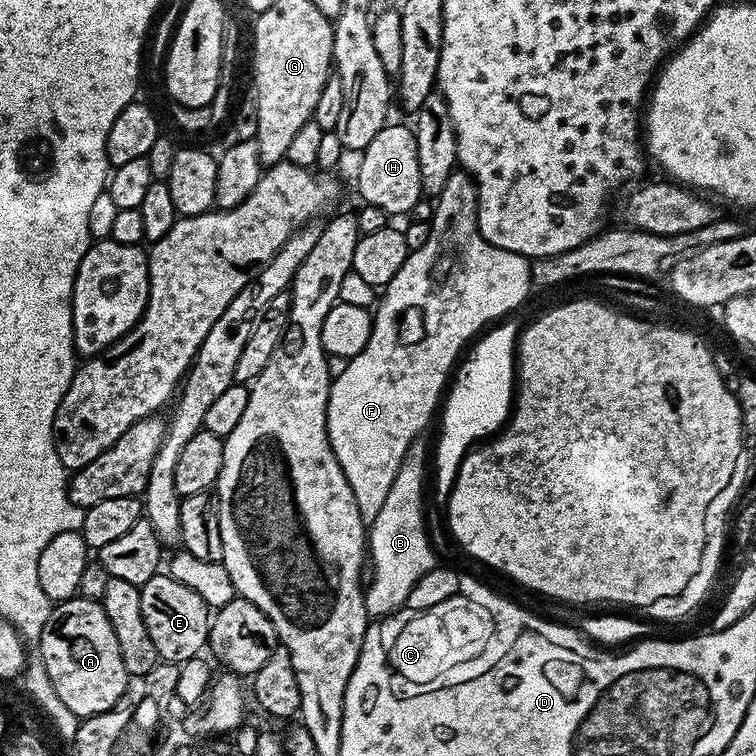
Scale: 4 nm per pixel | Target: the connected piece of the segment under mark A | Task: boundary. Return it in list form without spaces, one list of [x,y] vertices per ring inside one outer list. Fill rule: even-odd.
[[[77,594],[71,600],[59,601],[53,607],[50,618],[46,618],[46,626],[42,626],[38,647],[39,663],[44,665],[54,690],[58,690],[58,698],[62,698],[62,702],[66,702],[66,706],[70,706],[78,718],[108,712],[123,701],[120,699],[128,688],[130,677],[122,662],[122,650],[118,650],[118,638],[114,638],[114,626],[110,626],[110,618],[106,618],[106,610],[99,600],[88,600]]]

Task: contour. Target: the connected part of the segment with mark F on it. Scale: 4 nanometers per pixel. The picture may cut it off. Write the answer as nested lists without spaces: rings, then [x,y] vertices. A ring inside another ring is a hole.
[[[457,170],[450,174],[450,179],[446,182],[446,190],[442,190],[442,194],[435,197],[436,209],[433,210],[432,220],[430,219],[428,224],[426,246],[422,246],[422,250],[408,253],[406,262],[402,262],[402,270],[398,270],[398,274],[394,274],[394,278],[390,278],[390,282],[383,289],[382,295],[375,305],[372,329],[376,331],[376,348],[380,348],[380,352],[376,352],[376,356],[380,356],[380,360],[388,360],[388,364],[380,364],[380,368],[372,368],[372,344],[366,342],[365,348],[357,356],[347,361],[345,369],[334,377],[330,386],[328,405],[326,406],[326,430],[330,438],[330,446],[334,450],[334,458],[338,458],[338,466],[342,466],[342,474],[346,474],[346,482],[350,482],[350,490],[354,490],[354,498],[358,502],[358,514],[362,514],[365,525],[368,526],[371,526],[374,518],[378,518],[379,512],[382,511],[382,506],[386,503],[386,494],[390,494],[390,486],[394,486],[394,478],[398,478],[398,466],[402,466],[402,458],[406,458],[406,450],[410,450],[410,446],[415,440],[421,439],[422,433],[420,431],[431,422],[435,412],[437,415],[442,404],[442,397],[446,392],[446,385],[465,351],[464,343],[468,339],[471,341],[477,333],[487,329],[493,322],[507,317],[504,315],[514,311],[527,298],[528,291],[533,291],[534,288],[532,264],[527,259],[472,260],[472,187],[475,185],[476,183],[472,181],[471,176],[463,170]]]

